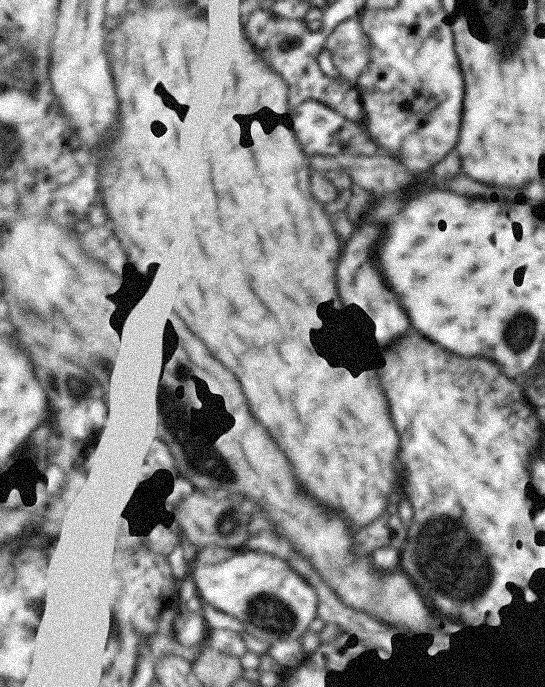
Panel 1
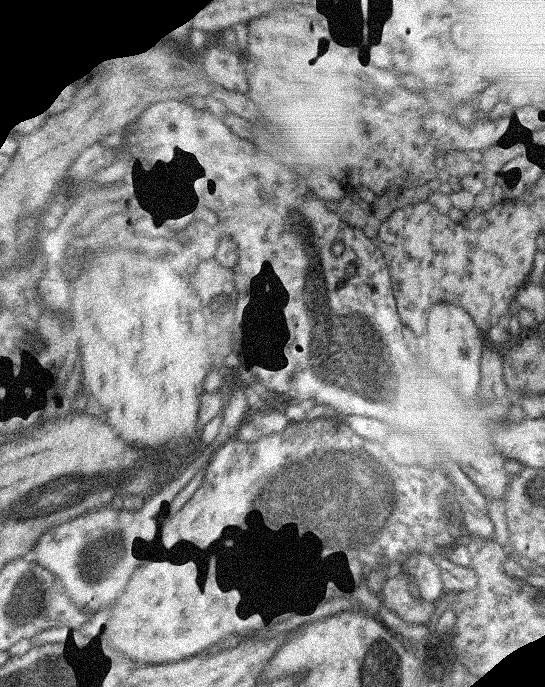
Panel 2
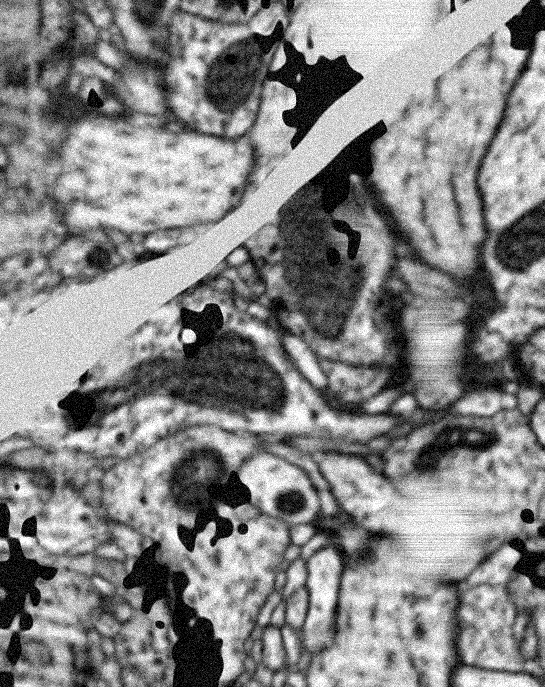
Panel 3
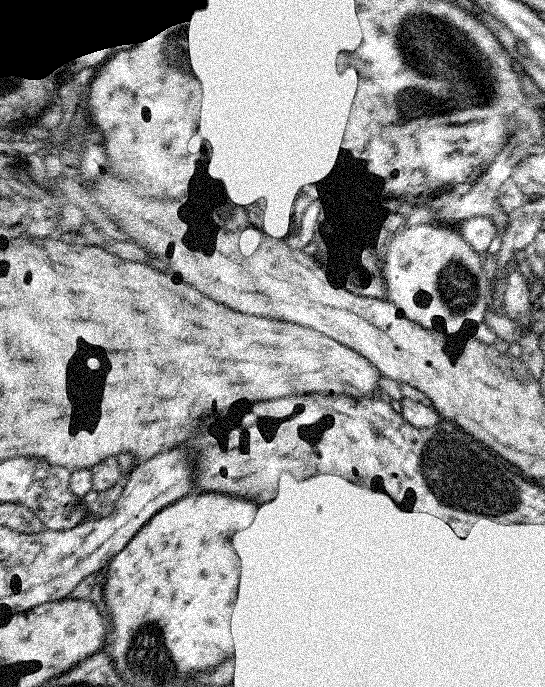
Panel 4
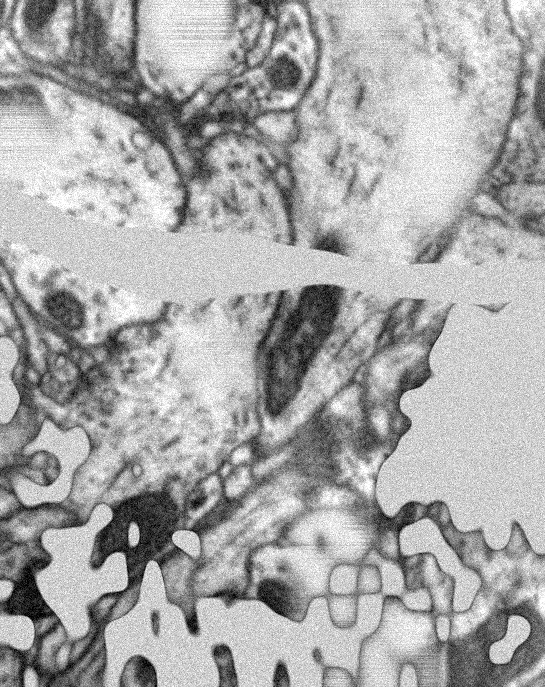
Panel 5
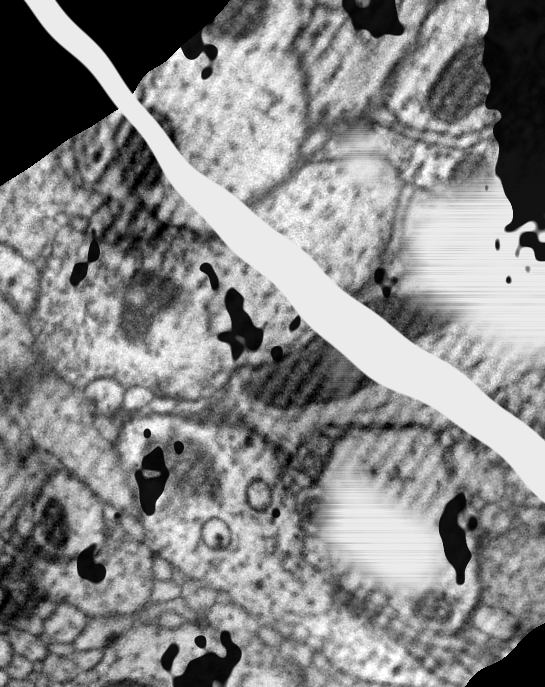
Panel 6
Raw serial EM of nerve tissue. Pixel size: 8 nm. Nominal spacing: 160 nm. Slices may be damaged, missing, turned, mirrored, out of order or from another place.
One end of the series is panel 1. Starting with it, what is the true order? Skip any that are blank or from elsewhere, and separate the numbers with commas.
1, 4, 5, 6, 2, 3

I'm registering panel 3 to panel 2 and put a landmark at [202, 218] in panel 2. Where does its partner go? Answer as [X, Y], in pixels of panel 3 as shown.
[12, 280]

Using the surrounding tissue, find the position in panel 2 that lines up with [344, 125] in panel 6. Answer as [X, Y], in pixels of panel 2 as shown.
[188, 678]

